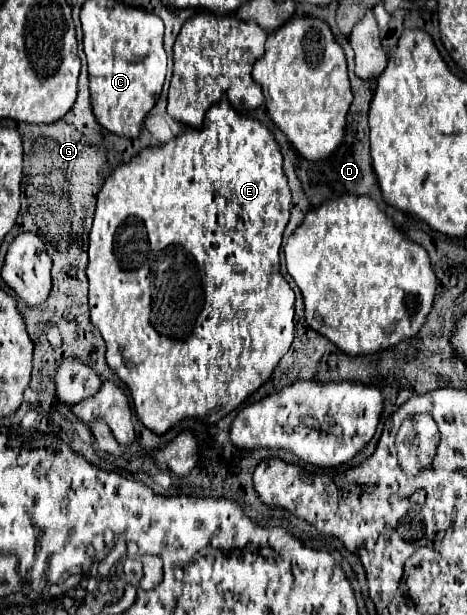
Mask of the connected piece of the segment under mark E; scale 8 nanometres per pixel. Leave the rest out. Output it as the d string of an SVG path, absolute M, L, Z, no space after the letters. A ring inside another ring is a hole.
M221 98L221 102L217 102L217 106L209 110L209 114L205 116L205 124L201 128L185 128L183 134L179 134L167 144L143 148L129 162L119 164L101 186L97 196L95 220L89 232L87 278L91 322L101 332L107 344L109 368L125 382L125 386L131 392L137 418L155 434L163 434L179 420L193 416L199 416L215 424L231 410L235 410L239 404L243 404L245 398L253 394L261 384L265 384L273 368L287 354L293 342L295 292L279 272L279 248L283 230L289 222L289 204L291 192L287 186L287 176L283 172L281 148L275 136L259 120L237 114L229 106L227 98Z

